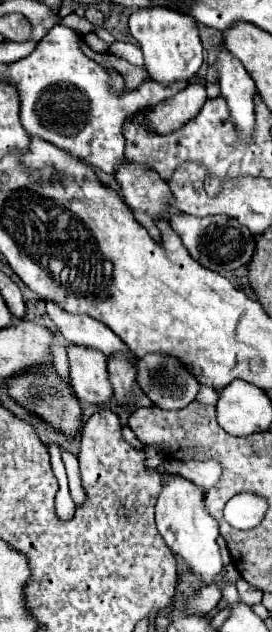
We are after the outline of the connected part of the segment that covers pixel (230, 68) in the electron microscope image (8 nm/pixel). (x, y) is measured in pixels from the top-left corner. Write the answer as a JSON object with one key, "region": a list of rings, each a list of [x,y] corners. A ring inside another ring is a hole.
{"region":[[[226,48],[218,52],[218,74],[220,74],[220,88],[222,96],[226,96],[234,126],[244,134],[250,136],[254,128],[254,94],[256,84],[242,66]]]}

